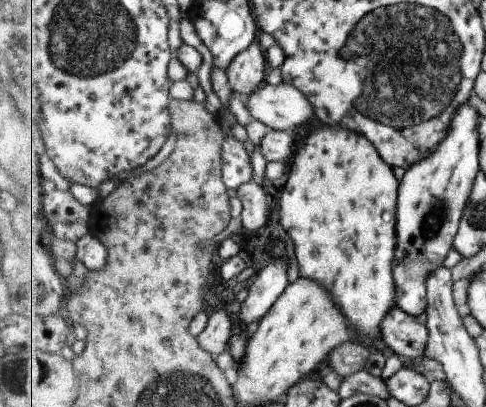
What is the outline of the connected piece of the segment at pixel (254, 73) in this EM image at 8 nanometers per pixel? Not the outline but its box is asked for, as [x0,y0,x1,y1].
[226,41,267,97]

